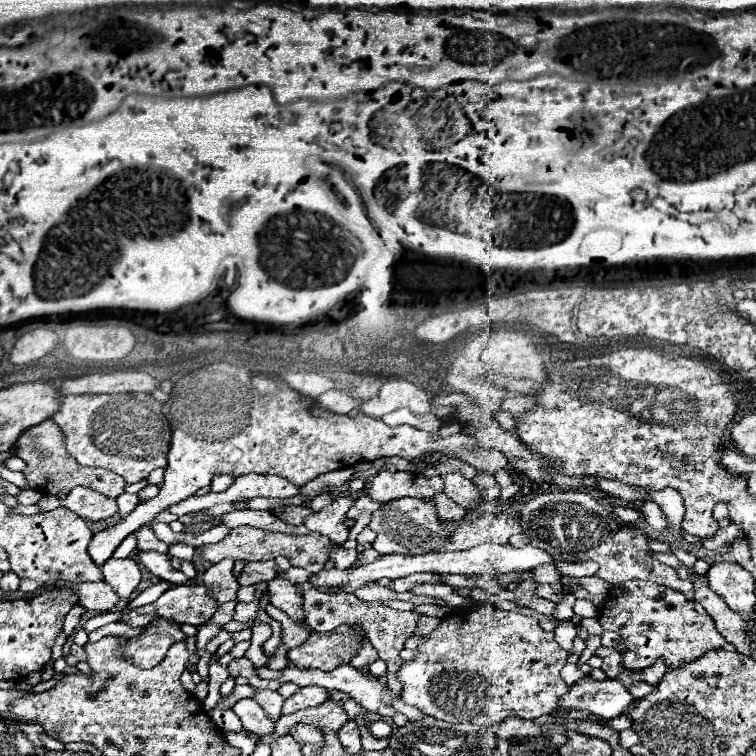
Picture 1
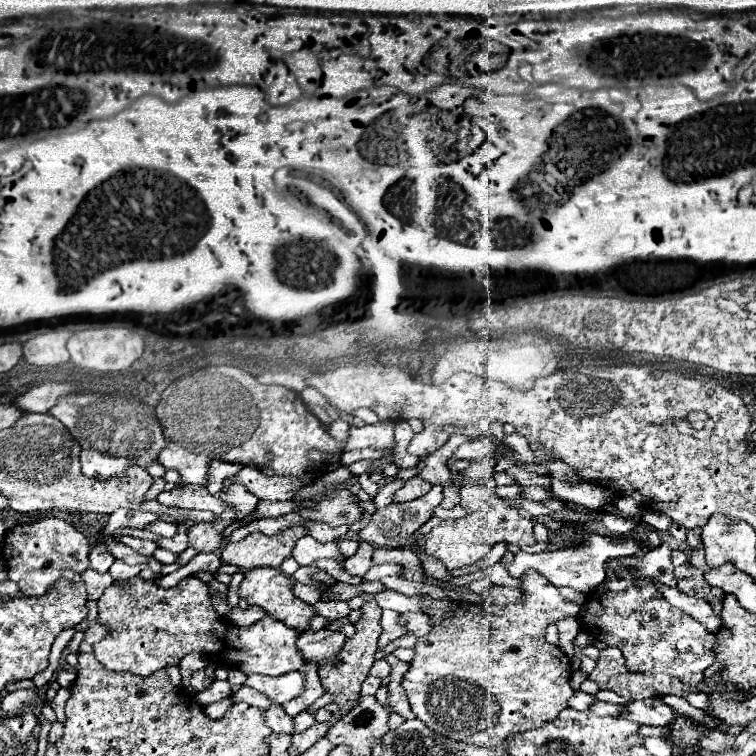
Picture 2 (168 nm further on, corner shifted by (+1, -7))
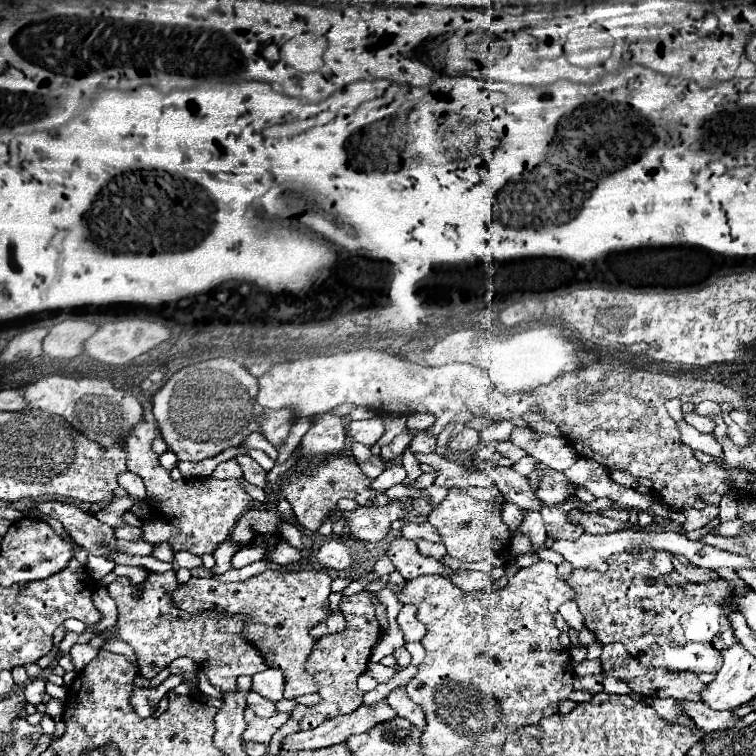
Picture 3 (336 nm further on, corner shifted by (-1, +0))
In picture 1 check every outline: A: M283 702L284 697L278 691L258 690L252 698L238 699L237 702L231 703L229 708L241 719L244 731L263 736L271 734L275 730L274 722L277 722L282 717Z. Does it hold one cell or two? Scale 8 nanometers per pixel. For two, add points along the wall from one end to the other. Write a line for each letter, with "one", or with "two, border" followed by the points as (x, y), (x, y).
A: two, border (251, 698), (263, 710), (274, 721)

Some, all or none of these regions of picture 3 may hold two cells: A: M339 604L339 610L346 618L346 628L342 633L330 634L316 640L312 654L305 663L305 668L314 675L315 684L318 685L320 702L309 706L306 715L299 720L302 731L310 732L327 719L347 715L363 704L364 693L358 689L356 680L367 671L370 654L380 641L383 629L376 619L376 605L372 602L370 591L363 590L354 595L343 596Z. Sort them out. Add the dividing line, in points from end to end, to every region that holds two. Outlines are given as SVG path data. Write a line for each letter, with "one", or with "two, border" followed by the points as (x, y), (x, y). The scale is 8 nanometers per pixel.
A: one

